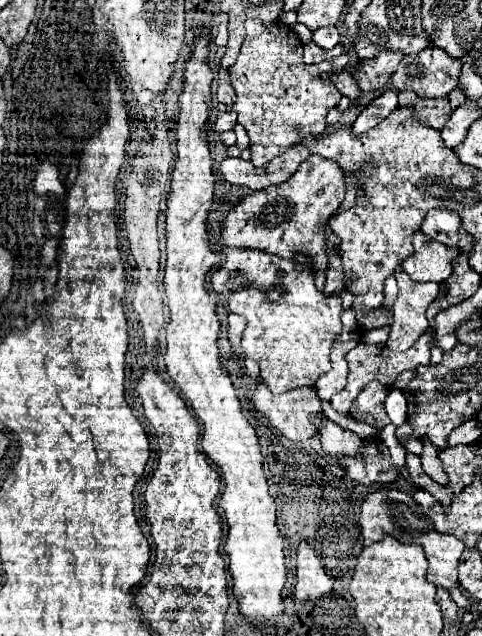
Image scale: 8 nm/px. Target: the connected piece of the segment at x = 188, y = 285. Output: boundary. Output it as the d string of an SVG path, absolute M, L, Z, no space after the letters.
M204 34L196 40L194 54L190 62L186 64L186 84L180 94L180 116L178 116L178 156L176 156L176 166L172 172L172 192L168 196L168 210L166 210L166 276L164 276L164 290L168 296L168 306L170 306L170 324L166 332L166 370L174 384L180 388L180 394L186 402L190 402L200 426L202 426L202 438L200 446L204 454L222 470L222 478L226 482L226 488L218 500L218 504L226 512L226 522L228 522L228 542L224 550L230 556L230 574L234 578L234 598L240 606L240 614L244 618L266 618L272 620L274 616L284 612L284 598L282 598L282 588L286 584L286 566L284 566L284 556L282 556L282 536L276 526L276 502L268 492L266 478L262 474L262 452L258 446L258 436L252 424L244 418L240 400L236 396L236 390L230 382L228 372L220 366L218 360L218 346L216 338L220 332L220 322L216 318L216 300L208 296L204 282L206 282L206 272L218 262L218 256L212 254L208 246L208 234L206 234L206 214L212 206L212 196L214 196L214 176L212 176L212 158L208 150L208 118L210 118L210 106L212 106L212 94L210 94L210 84L212 84L212 72L206 64L208 58L208 34Z

